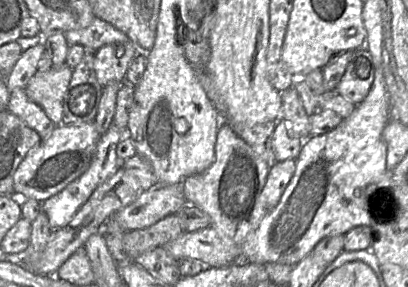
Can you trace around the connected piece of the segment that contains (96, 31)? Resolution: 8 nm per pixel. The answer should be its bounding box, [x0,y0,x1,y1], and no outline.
[65,17,129,52]

